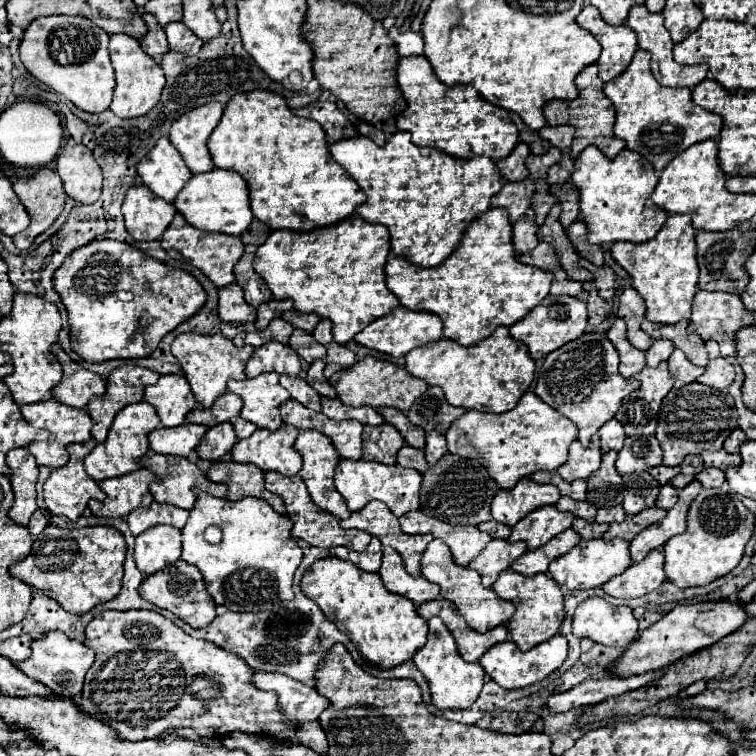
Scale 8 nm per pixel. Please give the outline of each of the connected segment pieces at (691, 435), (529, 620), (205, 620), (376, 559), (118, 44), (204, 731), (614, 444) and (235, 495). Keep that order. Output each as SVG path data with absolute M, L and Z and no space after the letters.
M692 383L684 389L672 389L664 401L658 415L656 437L664 451L664 465L680 465L686 455L700 455L702 451L722 449L724 439L738 427L738 413L734 399L728 393L708 389L706 385Z
M508 569L508 571L500 573L500 577L492 585L492 589L502 599L512 601L516 607L516 613L508 621L508 631L512 635L512 641L522 651L528 651L534 645L548 641L550 637L554 637L560 631L560 625L564 621L564 595L562 595L560 585L548 573L538 573L538 575L526 577L526 575L520 575L520 573Z
M178 559L176 563L172 563L170 567L166 567L164 571L156 573L156 575L148 575L144 579L144 583L140 585L140 595L154 603L156 607L168 609L174 615L178 615L182 621L186 621L192 627L206 627L212 623L212 619L216 617L216 603L210 597L210 593L204 587L204 579L198 573L198 569L182 559Z
M372 537L370 545L364 551L352 551L348 547L336 547L334 555L344 559L344 561L350 561L356 567L360 567L364 571L370 571L370 573L378 571L380 565L382 565L382 545L380 545L378 537Z
M112 35L110 37L110 59L116 71L116 89L114 89L114 99L110 105L110 111L118 115L120 119L130 119L130 117L140 117L146 115L160 99L162 87L166 83L162 67L148 57L140 41L130 37L130 35Z
M104 611L100 615L96 615L90 625L86 627L86 641L84 645L92 647L96 651L96 661L94 665L88 669L86 673L86 681L84 681L84 689L82 689L82 699L80 699L80 707L96 717L98 721L104 721L108 727L112 727L122 739L128 739L128 741L138 741L138 739L154 739L158 737L164 729L168 727L192 727L198 735L202 737L226 737L228 733L234 733L234 731L242 731L242 733L252 733L252 735L260 735L260 737L272 737L276 741L286 741L286 743L296 743L296 729L298 725L290 723L290 721L284 721L282 719L282 713L278 709L278 697L276 693L272 691L262 691L258 689L254 683L252 683L252 675L254 671L250 669L250 665L246 665L246 661L236 655L236 653L230 653L206 639L196 639L196 637L190 637L188 633L184 633L178 625L174 625L170 619L166 619L164 615L156 613L156 611Z
M612 419L612 421L604 423L598 433L600 433L600 439L602 439L602 451L604 453L606 451L612 451L612 449L614 451L620 451L622 449L626 435L624 435L624 427L620 425L618 419Z
M218 461L210 467L210 471L206 473L206 477L210 481L216 483L226 483L228 485L228 495L226 499L242 499L246 495L250 497L260 497L264 501L268 501L272 505L272 509L280 515L286 515L286 507L280 495L270 493L264 487L264 471L258 469L252 463L236 463L236 461Z

